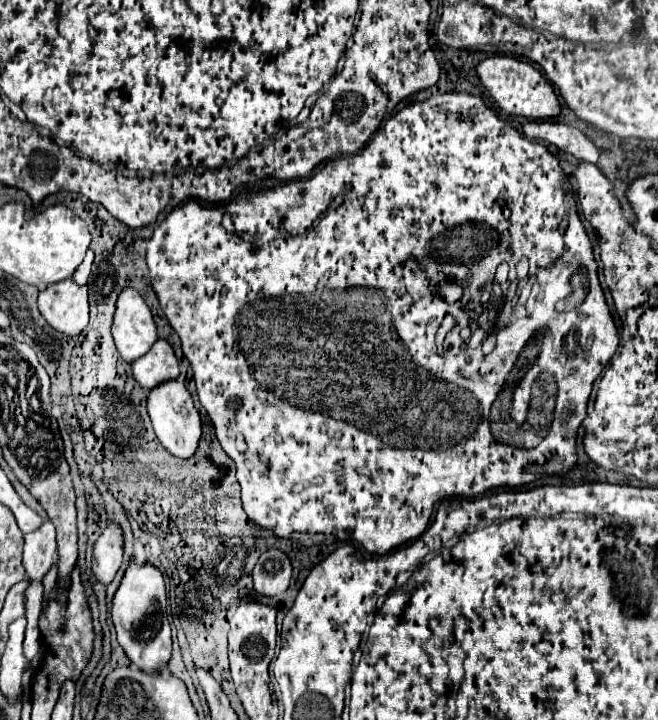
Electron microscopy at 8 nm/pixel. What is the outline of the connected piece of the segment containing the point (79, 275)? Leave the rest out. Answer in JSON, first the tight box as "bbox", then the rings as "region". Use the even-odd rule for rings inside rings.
{"bbox":[73,251,93,285],"region":[[[87,251],[83,263],[77,267],[77,271],[75,271],[75,275],[73,275],[73,281],[77,281],[79,285],[85,285],[85,283],[87,283],[87,277],[89,277],[89,273],[91,273],[91,265],[93,265],[93,253]]]}

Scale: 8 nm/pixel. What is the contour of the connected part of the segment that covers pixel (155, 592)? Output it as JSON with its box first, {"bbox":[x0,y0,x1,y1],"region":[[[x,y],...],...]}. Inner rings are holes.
{"bbox":[111,561,171,673],"region":[[[131,561],[115,593],[111,617],[117,641],[131,663],[145,673],[163,673],[171,659],[171,629],[167,621],[167,591],[163,575],[151,565],[135,565],[135,561]]]}

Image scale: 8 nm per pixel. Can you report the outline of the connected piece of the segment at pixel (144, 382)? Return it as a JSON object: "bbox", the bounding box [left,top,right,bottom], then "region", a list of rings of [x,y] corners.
{"bbox":[133,339,179,391],"region":[[[159,339],[149,349],[149,353],[145,353],[143,357],[139,357],[133,363],[133,375],[135,375],[135,381],[147,391],[151,391],[153,387],[157,387],[165,381],[177,379],[179,361],[173,353],[173,347],[167,341]]]}

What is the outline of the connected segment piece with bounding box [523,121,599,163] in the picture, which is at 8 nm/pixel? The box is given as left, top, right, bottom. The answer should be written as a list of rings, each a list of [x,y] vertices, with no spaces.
[[[529,121],[523,125],[523,133],[529,139],[543,139],[555,145],[557,149],[571,153],[573,157],[589,163],[597,163],[599,149],[589,141],[579,129],[565,125],[565,123],[551,123],[551,121]]]

